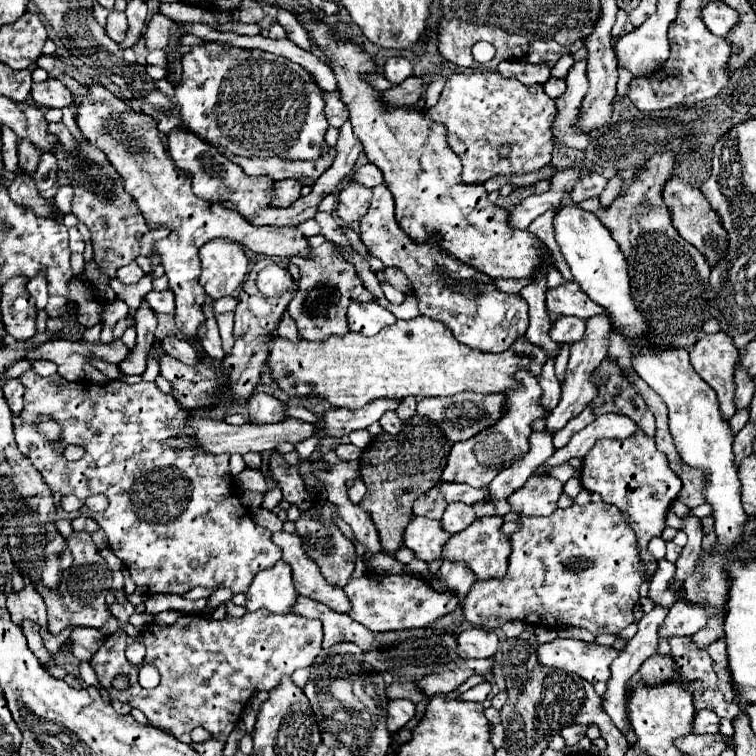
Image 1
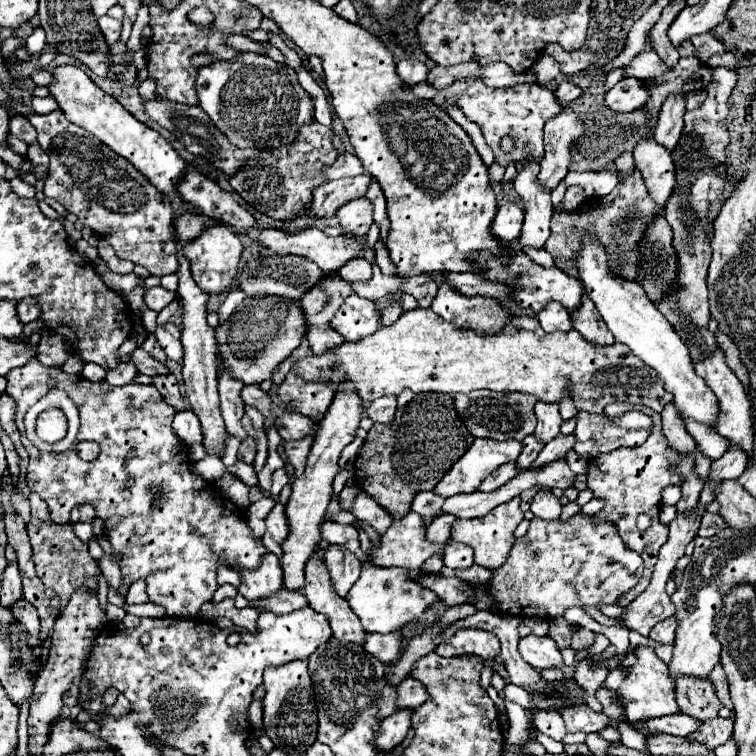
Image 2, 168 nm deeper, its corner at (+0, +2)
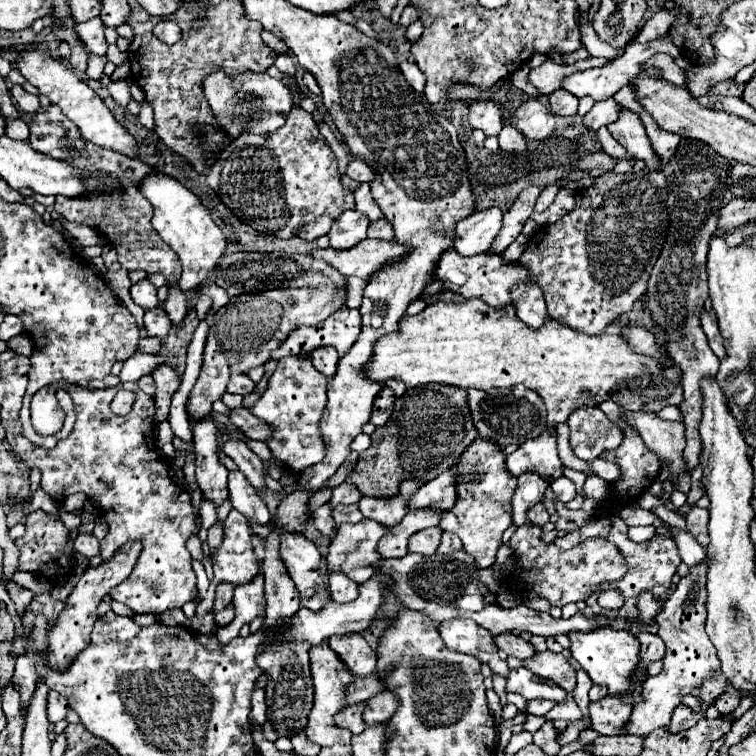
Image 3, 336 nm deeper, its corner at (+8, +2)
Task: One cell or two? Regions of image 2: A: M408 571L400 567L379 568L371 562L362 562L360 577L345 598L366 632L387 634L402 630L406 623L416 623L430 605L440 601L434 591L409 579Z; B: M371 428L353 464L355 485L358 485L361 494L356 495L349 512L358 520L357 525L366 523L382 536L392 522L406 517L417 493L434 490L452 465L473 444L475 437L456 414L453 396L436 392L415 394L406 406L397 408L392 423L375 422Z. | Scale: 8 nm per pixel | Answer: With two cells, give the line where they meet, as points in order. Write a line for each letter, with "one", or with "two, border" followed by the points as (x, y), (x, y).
A: one
B: two, border (361, 492), (364, 491), (373, 498), (395, 519)

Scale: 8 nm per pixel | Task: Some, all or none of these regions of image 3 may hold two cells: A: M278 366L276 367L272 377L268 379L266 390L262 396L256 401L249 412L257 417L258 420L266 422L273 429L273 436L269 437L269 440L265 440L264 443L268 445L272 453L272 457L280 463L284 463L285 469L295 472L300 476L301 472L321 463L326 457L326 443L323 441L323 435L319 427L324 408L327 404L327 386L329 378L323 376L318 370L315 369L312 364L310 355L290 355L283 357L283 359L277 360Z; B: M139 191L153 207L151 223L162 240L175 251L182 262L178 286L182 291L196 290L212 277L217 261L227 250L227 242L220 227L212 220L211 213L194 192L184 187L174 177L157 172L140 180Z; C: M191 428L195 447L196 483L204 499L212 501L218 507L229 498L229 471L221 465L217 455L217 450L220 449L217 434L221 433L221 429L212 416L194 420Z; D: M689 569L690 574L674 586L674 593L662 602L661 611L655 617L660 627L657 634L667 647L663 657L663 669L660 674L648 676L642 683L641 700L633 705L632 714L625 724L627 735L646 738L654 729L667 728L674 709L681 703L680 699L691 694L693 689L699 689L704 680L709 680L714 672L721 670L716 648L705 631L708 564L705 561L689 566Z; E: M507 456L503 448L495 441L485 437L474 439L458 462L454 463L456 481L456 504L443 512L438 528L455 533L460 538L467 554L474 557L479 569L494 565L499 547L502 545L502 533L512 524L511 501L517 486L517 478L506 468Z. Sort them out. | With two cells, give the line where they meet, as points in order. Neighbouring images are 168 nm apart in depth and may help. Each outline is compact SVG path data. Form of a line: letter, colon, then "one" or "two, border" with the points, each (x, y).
A: one
B: one
C: one
D: one
E: one

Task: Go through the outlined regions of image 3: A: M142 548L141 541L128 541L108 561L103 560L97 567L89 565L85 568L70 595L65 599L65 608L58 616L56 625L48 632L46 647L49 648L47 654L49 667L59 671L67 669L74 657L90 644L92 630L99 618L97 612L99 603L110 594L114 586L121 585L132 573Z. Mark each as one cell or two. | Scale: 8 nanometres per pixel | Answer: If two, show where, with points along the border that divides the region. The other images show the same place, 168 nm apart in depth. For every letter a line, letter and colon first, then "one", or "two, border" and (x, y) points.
A: one

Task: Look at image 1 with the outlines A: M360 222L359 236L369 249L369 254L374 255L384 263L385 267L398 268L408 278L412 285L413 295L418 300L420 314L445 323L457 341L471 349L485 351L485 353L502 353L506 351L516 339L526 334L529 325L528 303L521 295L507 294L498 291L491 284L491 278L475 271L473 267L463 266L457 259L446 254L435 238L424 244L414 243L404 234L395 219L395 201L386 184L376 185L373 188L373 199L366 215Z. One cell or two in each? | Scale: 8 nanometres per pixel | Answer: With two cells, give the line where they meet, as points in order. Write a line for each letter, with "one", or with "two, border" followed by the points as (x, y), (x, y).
A: one

